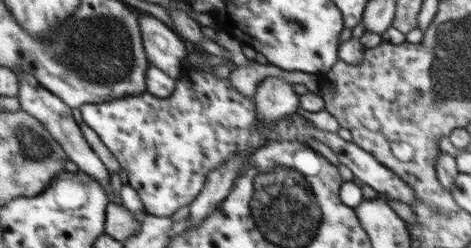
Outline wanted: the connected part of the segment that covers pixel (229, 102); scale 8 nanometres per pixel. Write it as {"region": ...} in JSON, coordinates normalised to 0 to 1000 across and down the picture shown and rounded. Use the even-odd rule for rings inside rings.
{"region":[[[395,258],[369,371],[355,395],[301,375],[168,431],[176,488],[208,540],[268,685],[274,746],[297,790],[312,863],[363,875],[376,843],[408,819],[452,681],[503,617],[537,617],[571,569],[686,577],[760,722],[809,790],[854,810],[870,835],[881,823],[877,762],[752,569],[726,560],[715,540],[722,504],[713,472],[690,440],[662,456],[633,431],[628,456],[592,480],[580,508],[554,512],[539,391],[501,367],[486,319],[463,319],[450,294],[454,270]]]}

